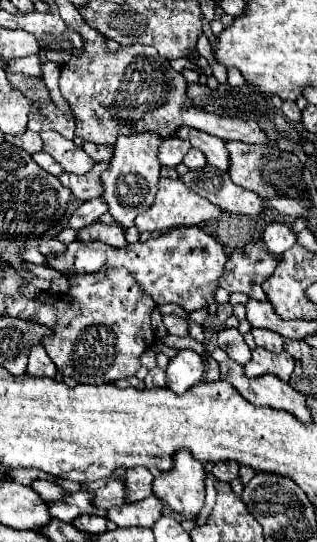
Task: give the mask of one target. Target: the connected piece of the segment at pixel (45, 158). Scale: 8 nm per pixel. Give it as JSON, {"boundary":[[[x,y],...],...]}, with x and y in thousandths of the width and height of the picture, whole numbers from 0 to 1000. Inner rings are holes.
{"boundary":[[[142,279],[104,282],[104,286],[98,286],[98,293],[104,293],[110,301],[123,301],[123,308],[129,308],[129,312],[142,312],[148,319],[161,319],[161,323],[192,323],[192,319],[199,319],[199,315],[192,315],[192,308],[186,308],[186,301],[180,301],[155,282],[142,282]]]}

